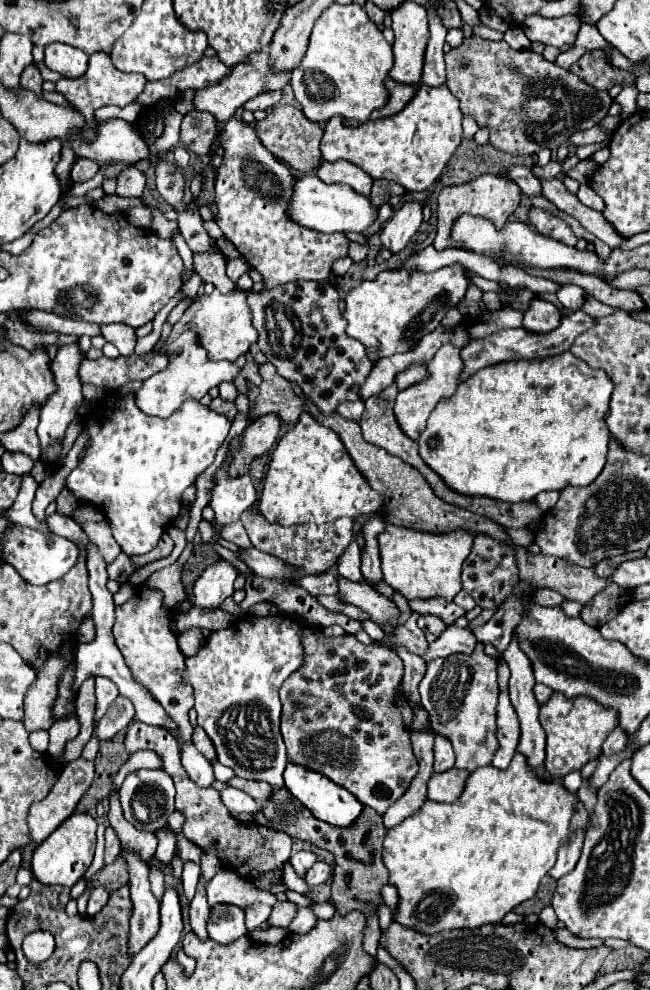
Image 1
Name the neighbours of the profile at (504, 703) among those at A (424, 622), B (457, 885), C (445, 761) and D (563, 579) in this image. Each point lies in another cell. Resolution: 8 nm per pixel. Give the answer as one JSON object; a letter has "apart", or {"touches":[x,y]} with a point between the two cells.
{"A":"apart","B":{"touches":[504,768]},"C":"apart","D":"apart"}

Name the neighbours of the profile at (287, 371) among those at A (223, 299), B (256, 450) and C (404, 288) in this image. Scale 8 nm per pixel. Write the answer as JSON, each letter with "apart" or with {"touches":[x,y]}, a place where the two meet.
{"A":{"touches":[252,318]},"B":"apart","C":{"touches":[356,338]}}

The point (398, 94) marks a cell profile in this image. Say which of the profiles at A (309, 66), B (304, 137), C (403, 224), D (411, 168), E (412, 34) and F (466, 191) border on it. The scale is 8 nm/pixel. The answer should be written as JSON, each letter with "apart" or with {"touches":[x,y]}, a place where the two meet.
{"A":{"touches":[387,95]},"B":"apart","C":"apart","D":{"touches":[403,107]},"E":{"touches":[400,82]},"F":"apart"}

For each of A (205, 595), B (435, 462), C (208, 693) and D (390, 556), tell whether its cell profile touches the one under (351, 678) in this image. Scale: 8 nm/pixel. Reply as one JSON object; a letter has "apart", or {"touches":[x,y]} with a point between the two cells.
{"A":"apart","B":"apart","C":{"touches":[282,686]},"D":"apart"}

